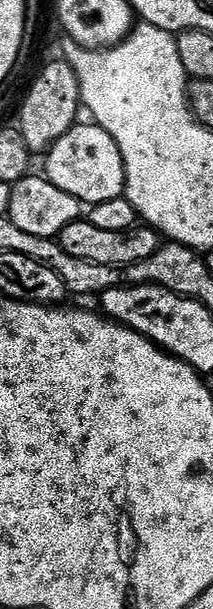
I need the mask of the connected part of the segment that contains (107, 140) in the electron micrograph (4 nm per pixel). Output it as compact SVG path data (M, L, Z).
M86 122L71 127L69 133L65 133L65 137L58 139L46 152L45 178L57 185L57 189L65 189L65 193L77 197L84 205L122 199L127 189L127 178L121 149L105 129L95 126L94 122Z

